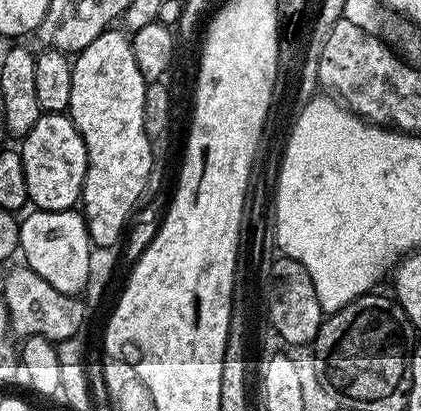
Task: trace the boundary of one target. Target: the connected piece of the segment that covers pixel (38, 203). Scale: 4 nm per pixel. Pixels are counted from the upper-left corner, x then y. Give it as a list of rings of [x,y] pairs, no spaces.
[[[41,113],[38,124],[34,124],[34,128],[30,128],[30,132],[24,135],[19,151],[22,164],[26,168],[28,201],[35,209],[71,210],[81,201],[86,180],[86,168],[88,167],[88,153],[78,128],[72,123],[67,113]]]

